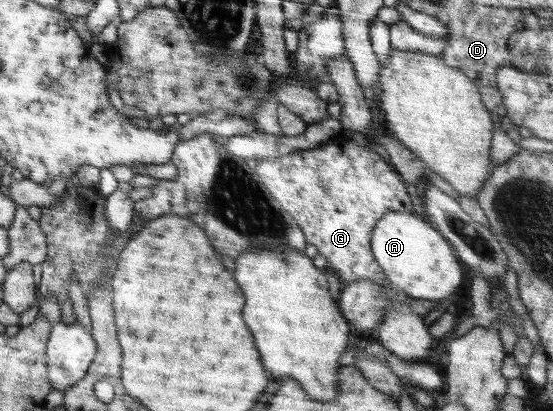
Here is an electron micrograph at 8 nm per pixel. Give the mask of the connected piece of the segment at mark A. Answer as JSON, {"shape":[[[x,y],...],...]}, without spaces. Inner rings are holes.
{"shape":[[[414,213],[384,214],[372,231],[370,246],[388,282],[412,299],[440,301],[462,288],[462,266],[454,247]]]}

